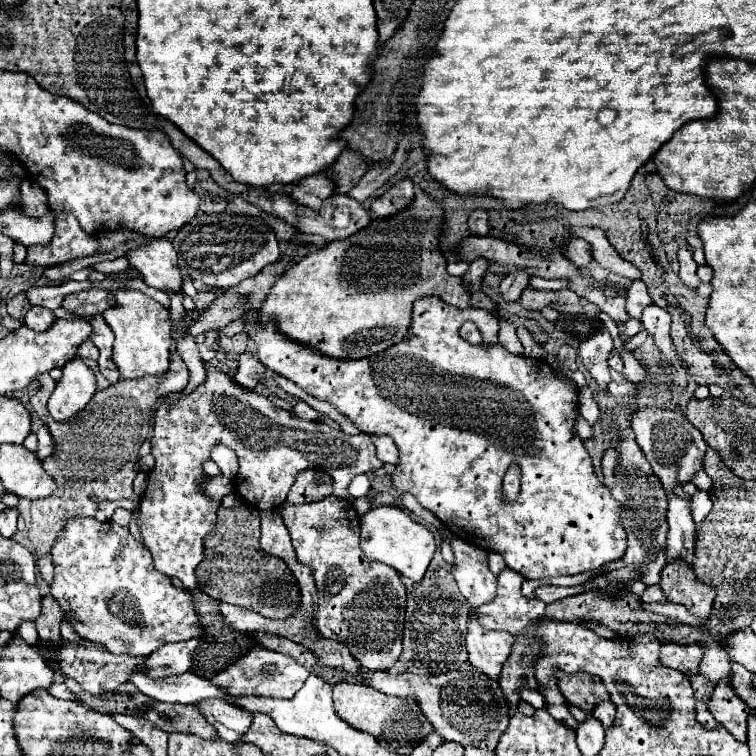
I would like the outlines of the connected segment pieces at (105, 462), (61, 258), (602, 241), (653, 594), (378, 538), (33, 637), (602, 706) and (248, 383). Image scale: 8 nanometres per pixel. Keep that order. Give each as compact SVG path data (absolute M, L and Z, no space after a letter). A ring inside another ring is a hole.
M174 354L168 372L136 380L120 380L106 390L96 392L94 398L88 402L88 408L84 408L84 412L78 412L72 420L66 420L64 424L56 424L46 408L46 402L56 382L50 378L50 374L40 374L38 382L42 388L32 394L30 408L42 418L48 428L52 428L56 448L52 456L42 460L42 466L56 480L58 490L42 500L32 500L32 522L28 526L28 538L38 556L38 570L42 578L50 584L54 578L50 548L70 518L94 516L98 504L104 500L138 500L138 494L132 488L132 480L136 478L134 462L138 458L140 446L150 434L150 408L158 404L160 396L186 388L188 368L182 358ZM92 496L98 496L98 502L94 502Z
M56 216L56 236L52 244L44 248L28 248L28 264L46 266L46 264L64 264L72 258L92 256L98 252L98 240L86 234L74 216Z
M570 228L570 236L572 238L582 238L592 246L592 258L606 268L612 274L636 280L640 278L640 270L636 270L630 262L626 262L608 242L608 238L604 236L604 232L600 228Z
M650 586L647 590L640 596L642 602L645 603L662 603L666 602L666 594L662 592L660 586Z
M376 506L360 516L360 548L368 560L380 560L412 582L420 582L436 552L436 540L428 528L414 522L400 506Z
M28 622L28 624L22 624L20 626L20 632L18 632L28 644L36 644L36 640L38 640L38 632L36 632L36 624L34 622Z
M600 700L600 702L596 704L596 708L592 710L592 714L594 714L594 716L604 724L604 728L606 728L606 726L610 726L612 720L614 720L616 706L614 706L612 700Z
M244 350L238 360L240 360L240 366L238 366L236 374L234 374L234 380L240 386L244 386L244 388L254 390L256 384L260 384L264 380L266 366L252 352L248 352L248 350Z

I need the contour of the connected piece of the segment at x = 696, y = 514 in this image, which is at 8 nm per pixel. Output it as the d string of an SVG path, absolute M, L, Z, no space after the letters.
M698 492L692 498L692 518L696 522L696 530L700 528L700 522L706 518L706 514L712 510L712 500L706 492Z

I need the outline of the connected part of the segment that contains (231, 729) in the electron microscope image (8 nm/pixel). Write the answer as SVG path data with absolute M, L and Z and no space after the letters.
M212 698L212 700L202 700L198 708L208 718L208 722L214 724L214 728L218 730L218 736L226 742L238 742L252 726L254 714L230 702Z

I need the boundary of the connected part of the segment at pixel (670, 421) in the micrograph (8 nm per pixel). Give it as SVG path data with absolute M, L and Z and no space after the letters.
M654 408L638 410L632 418L632 430L636 434L636 444L642 448L646 460L662 484L662 490L668 496L676 494L676 490L680 490L684 484L692 482L692 478L704 468L704 454L708 446L702 440L702 434L688 422L682 412Z

